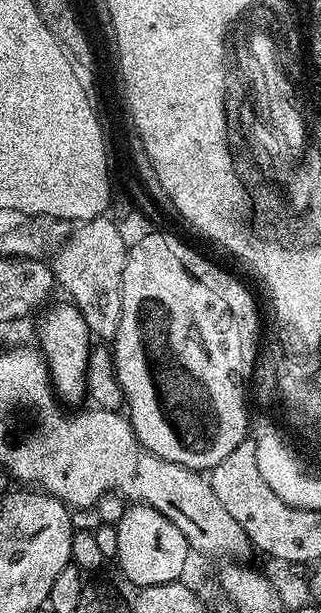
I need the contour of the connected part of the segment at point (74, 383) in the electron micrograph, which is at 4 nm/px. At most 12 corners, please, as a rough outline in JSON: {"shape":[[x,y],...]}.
{"shape":[[73,303],[47,304],[36,345],[59,401],[86,397],[92,334]]}

